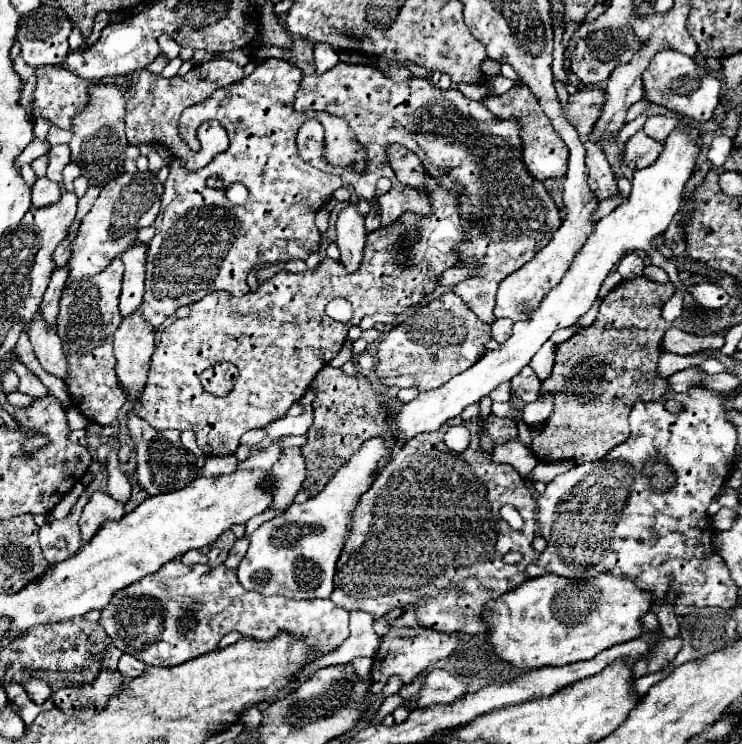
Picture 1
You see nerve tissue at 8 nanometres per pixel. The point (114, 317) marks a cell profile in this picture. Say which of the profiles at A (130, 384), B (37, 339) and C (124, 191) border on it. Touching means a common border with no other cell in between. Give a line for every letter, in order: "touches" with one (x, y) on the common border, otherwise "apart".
A: touches (116, 359)
B: touches (63, 350)
C: touches (95, 274)

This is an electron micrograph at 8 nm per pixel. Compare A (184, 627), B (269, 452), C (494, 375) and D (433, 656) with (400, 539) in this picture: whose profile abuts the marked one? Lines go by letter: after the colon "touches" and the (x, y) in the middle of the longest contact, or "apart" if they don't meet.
A: touches (339, 605)
B: apart
C: touches (433, 431)
D: touches (429, 627)

